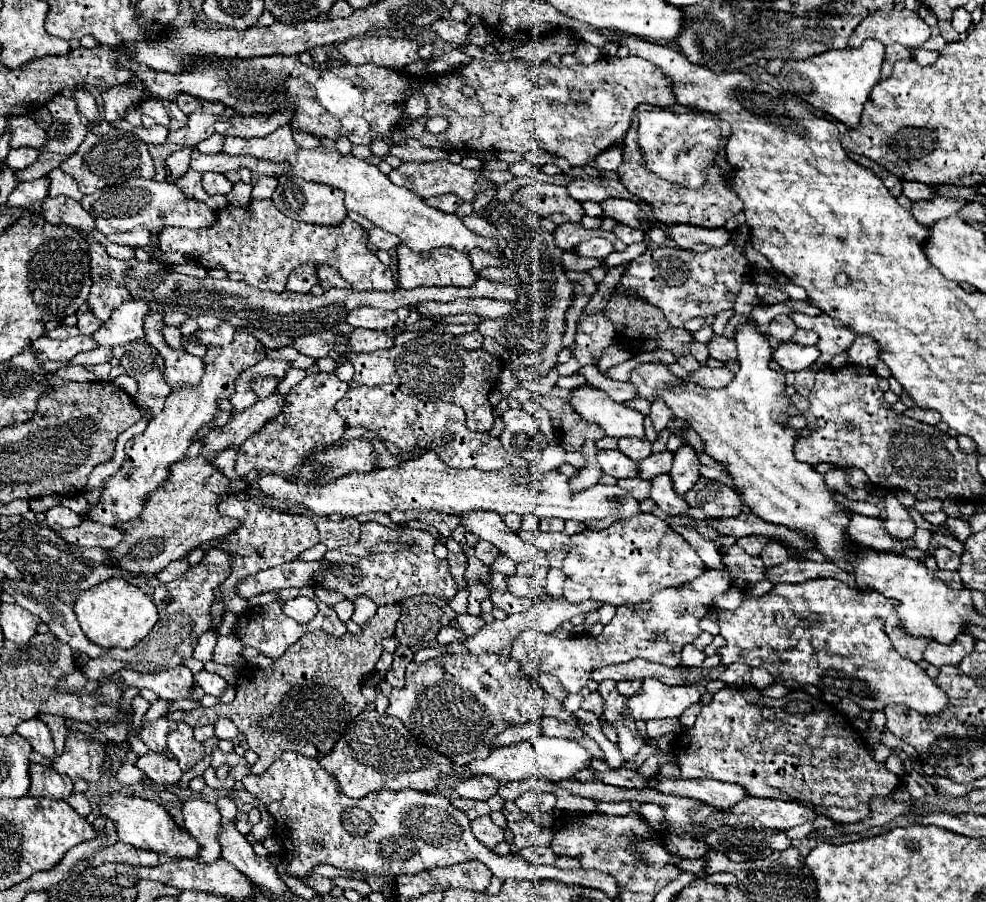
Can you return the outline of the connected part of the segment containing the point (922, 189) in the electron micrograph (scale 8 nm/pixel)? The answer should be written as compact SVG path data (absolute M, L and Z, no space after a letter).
M901 179L901 185L903 185L903 193L915 201L915 199L931 199L935 197L935 193L931 193L931 187L925 185L925 183L919 183L919 181L905 181Z

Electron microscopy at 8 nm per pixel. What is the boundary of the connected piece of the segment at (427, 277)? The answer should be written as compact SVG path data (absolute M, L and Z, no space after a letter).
M405 245L397 247L399 259L399 287L401 289L415 289L415 287L431 287L431 285L455 285L455 287L471 287L477 281L475 271L471 269L471 261L467 253L441 247L429 251L427 255L419 255Z

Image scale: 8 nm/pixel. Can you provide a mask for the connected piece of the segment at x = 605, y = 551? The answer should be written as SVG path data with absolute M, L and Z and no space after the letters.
M651 513L637 519L615 521L603 531L571 535L571 551L563 561L563 573L589 587L591 599L609 605L635 605L649 601L657 589L679 587L705 571L695 549L665 521Z

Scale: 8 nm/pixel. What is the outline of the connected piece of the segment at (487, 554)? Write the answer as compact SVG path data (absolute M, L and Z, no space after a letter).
M477 541L477 545L475 545L475 555L479 557L479 561L481 561L483 565L489 567L489 565L497 559L497 549L491 547L487 541Z

